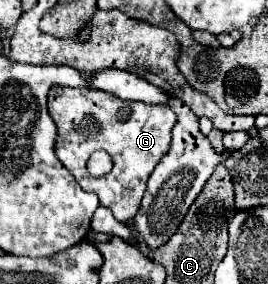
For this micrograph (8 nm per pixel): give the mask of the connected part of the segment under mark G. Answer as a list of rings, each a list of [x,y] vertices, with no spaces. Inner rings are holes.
[[[84,87],[50,89],[48,109],[58,127],[58,159],[66,165],[66,169],[74,175],[84,191],[98,195],[100,205],[110,209],[120,223],[132,219],[140,209],[150,173],[170,149],[170,133],[176,125],[176,113],[168,105],[142,105],[138,101],[122,101],[104,91],[98,91],[94,99],[90,99],[90,89]],[[98,149],[112,157],[114,167],[102,177],[92,177],[86,169],[86,163],[88,157]]]

